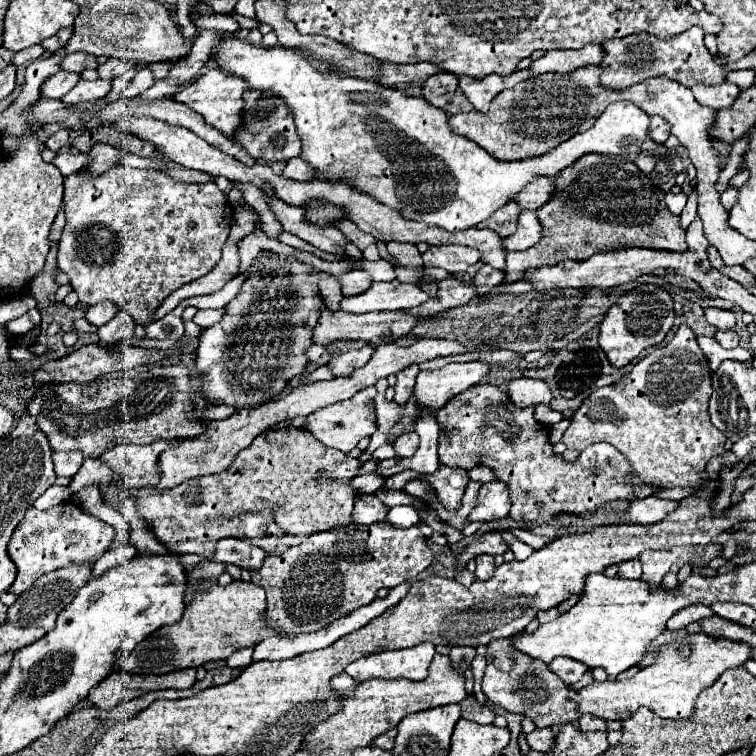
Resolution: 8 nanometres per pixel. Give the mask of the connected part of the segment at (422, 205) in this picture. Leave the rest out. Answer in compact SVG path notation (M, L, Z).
M227 37L215 47L213 59L223 71L229 71L249 83L257 91L275 91L283 97L295 115L297 133L303 141L301 159L307 161L315 171L325 173L331 183L349 183L361 193L373 195L383 205L401 211L409 221L423 221L427 225L437 225L447 231L463 231L475 227L477 223L489 219L497 209L509 203L517 191L521 191L533 177L555 177L565 167L573 165L579 157L587 153L601 155L633 155L639 153L639 145L647 139L649 117L637 105L627 101L617 101L605 109L597 123L583 133L573 135L569 141L557 145L545 155L523 159L523 161L497 161L485 149L477 147L467 137L451 131L449 115L435 105L429 105L419 95L409 95L395 87L385 87L375 81L361 81L357 77L321 75L317 73L295 49L285 47L255 47L239 37Z

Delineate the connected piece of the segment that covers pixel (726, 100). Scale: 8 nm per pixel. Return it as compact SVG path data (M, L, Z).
M723 81L719 85L705 85L705 83L697 83L691 87L695 99L705 105L705 107L711 107L711 109L723 109L723 107L729 107L737 95L739 95L739 87L729 83L729 81Z

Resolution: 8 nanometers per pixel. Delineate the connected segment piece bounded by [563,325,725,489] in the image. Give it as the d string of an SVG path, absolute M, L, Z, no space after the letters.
M681 325L669 345L651 351L633 367L631 373L623 375L617 383L591 393L589 399L583 401L583 405L577 409L575 419L563 435L563 443L567 447L583 451L587 445L607 441L619 449L633 465L637 471L635 481L643 481L659 489L703 485L709 481L705 473L709 459L725 453L725 435L711 425L707 413L711 393L711 369L707 365L707 359L697 345L695 333L687 325Z

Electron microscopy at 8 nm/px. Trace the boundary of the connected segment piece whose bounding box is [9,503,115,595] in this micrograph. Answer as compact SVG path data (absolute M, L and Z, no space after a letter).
M63 503L47 511L31 507L25 513L23 521L17 525L9 543L9 555L17 565L17 577L9 587L9 593L19 595L27 591L37 577L55 571L59 567L65 567L69 563L97 561L111 547L113 539L115 539L113 525L107 525L95 517L85 515L75 503Z

